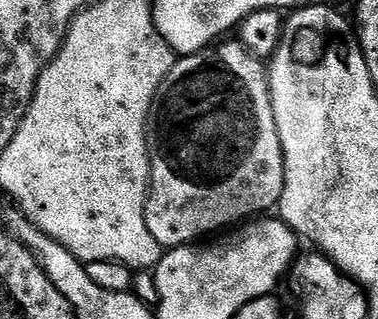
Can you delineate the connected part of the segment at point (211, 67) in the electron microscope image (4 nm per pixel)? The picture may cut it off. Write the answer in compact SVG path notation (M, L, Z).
M228 40L213 44L200 53L181 56L166 75L163 83L160 84L160 89L152 101L152 109L148 112L148 158L152 164L152 179L148 183L148 198L144 214L146 215L146 227L150 227L150 235L154 235L154 239L158 239L158 243L165 250L191 246L209 235L219 234L221 231L239 226L257 215L267 214L269 211L275 210L282 199L284 152L278 135L278 123L274 123L274 107L272 106L272 92L268 86L268 70L265 62L253 55L245 45L240 44L239 40Z

